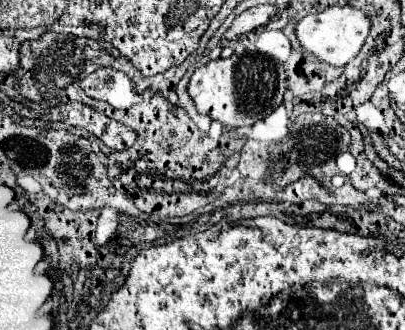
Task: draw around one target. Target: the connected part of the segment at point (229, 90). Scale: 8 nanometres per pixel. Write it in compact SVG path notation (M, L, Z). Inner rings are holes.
M233 54L227 60L213 60L201 68L197 68L189 80L187 94L195 102L195 108L199 114L205 114L213 120L219 120L223 126L229 128L241 128L241 126L253 126L257 120L263 120L269 116L281 102L285 94L285 68L281 62L261 56L261 54Z

